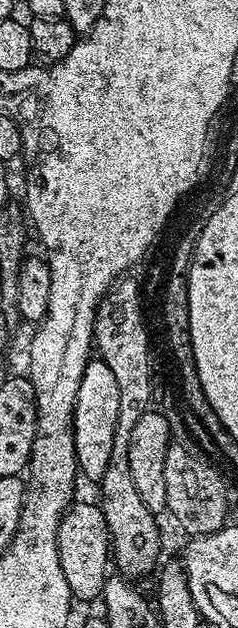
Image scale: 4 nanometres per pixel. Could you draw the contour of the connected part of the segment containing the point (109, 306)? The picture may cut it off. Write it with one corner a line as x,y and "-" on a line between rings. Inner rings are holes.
127,279
117,282
114,289
105,295
104,302
96,310
96,323
92,326
95,354
106,365
110,365
114,377
118,380
118,425
114,429
114,449
109,463
106,464
106,473
102,473
98,480
98,505
106,517
110,559
115,570
129,581
140,581
143,575
150,574
152,570
153,574
162,559
156,515
150,509
146,509
146,501
142,501
142,496
134,485
134,477
130,473
130,433
134,430
138,417
149,411
154,403
154,347
151,342
148,344
150,333
144,328
145,320
138,310
137,300
136,303
132,300
132,295
141,294
141,284

